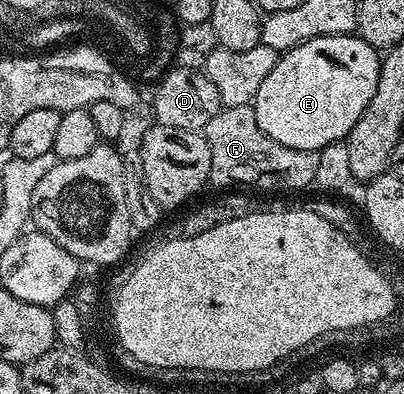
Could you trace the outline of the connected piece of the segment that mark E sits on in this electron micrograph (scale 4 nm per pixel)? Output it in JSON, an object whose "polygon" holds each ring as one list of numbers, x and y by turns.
{"polygon":[[356,33,307,39,302,45,283,52,277,58,274,69,270,69,266,81,262,81,254,100,262,133,287,147,318,152,323,152,324,147,339,139,347,140,352,135,358,117,362,117,366,105,370,105,374,89,378,89,382,66,379,57,378,51]]}

